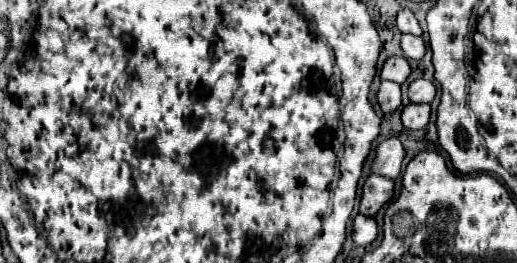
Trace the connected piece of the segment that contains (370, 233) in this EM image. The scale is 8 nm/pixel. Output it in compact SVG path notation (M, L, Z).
M357 215L353 219L353 243L355 245L369 245L377 237L377 223L373 217Z

